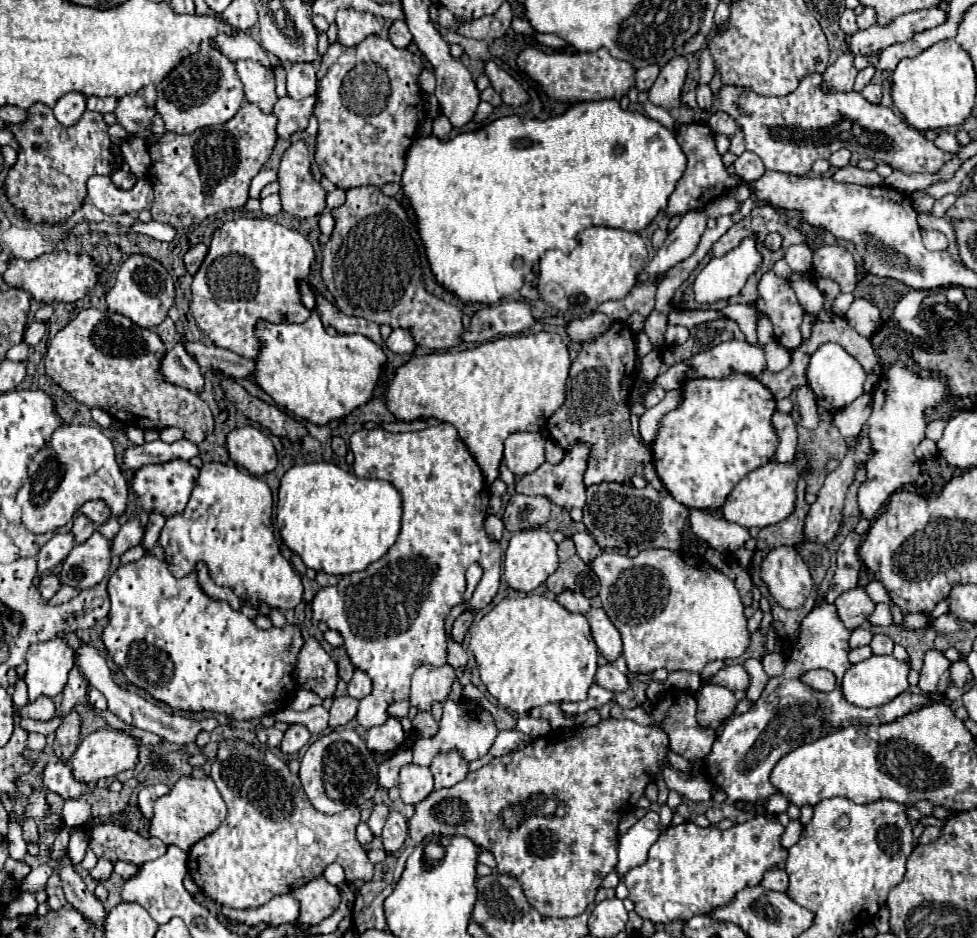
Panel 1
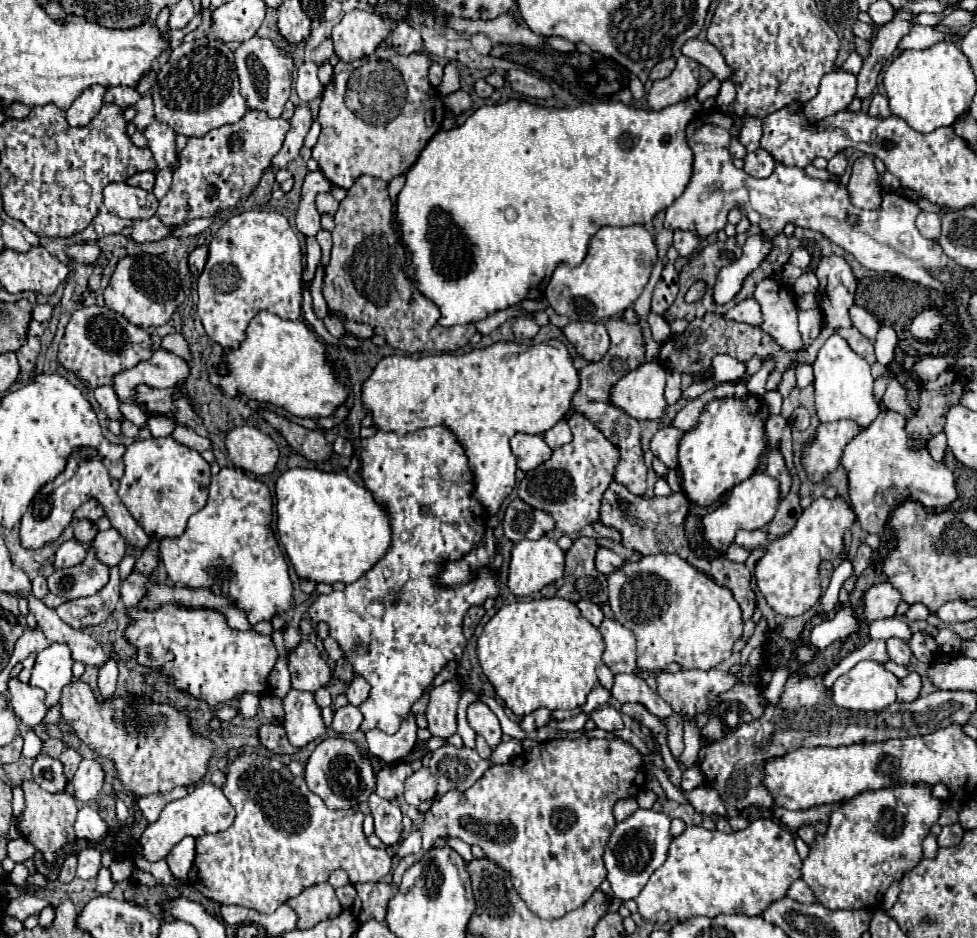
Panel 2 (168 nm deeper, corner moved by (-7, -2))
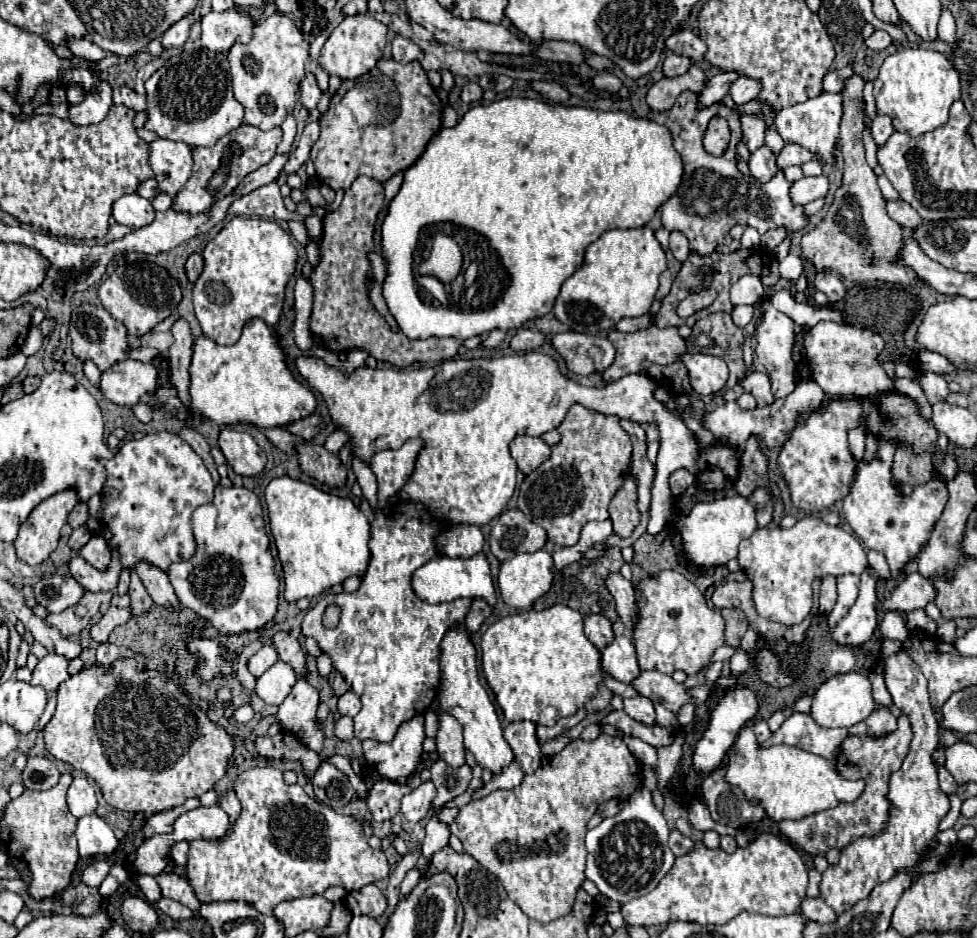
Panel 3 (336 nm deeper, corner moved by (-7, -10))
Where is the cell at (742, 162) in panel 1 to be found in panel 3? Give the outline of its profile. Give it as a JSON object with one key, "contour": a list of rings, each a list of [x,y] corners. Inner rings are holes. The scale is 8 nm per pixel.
{"contour":[[[761,146],[751,154],[749,168],[751,168],[751,176],[755,176],[759,182],[767,182],[779,172],[777,156],[767,146]]]}

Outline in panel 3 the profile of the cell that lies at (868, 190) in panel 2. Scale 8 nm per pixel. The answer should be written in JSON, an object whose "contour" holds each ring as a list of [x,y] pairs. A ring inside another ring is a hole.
{"contour":[[[857,74],[845,80],[841,90],[843,96],[843,120],[841,120],[841,134],[839,134],[839,148],[845,162],[843,184],[837,188],[833,204],[829,206],[825,218],[803,236],[801,252],[803,258],[809,260],[817,272],[835,270],[845,280],[851,282],[867,282],[867,280],[883,280],[883,282],[897,282],[905,286],[925,286],[913,268],[899,266],[899,250],[903,248],[903,228],[895,224],[887,216],[885,198],[877,186],[877,178],[873,168],[865,160],[863,148],[863,84],[865,80]]]}

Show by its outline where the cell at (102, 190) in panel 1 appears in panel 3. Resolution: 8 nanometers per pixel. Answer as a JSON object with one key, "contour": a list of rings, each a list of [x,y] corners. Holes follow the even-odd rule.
{"contour":[[[127,194],[113,204],[113,218],[115,222],[129,228],[143,228],[151,224],[151,220],[155,218],[155,210],[147,198],[139,194]]]}

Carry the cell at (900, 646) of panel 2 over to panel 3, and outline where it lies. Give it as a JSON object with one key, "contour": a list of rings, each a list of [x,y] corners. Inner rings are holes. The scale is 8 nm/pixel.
{"contour":[[[903,650],[885,658],[883,676],[895,706],[909,718],[915,736],[911,740],[911,750],[905,756],[903,766],[891,776],[889,782],[887,798],[891,800],[893,808],[887,828],[879,836],[873,836],[871,840],[855,840],[855,844],[849,844],[841,852],[839,864],[829,866],[829,870],[823,872],[821,898],[837,914],[849,910],[855,902],[867,898],[877,884],[887,882],[891,876],[895,876],[895,872],[911,864],[917,864],[925,856],[927,848],[931,848],[941,818],[945,818],[945,814],[949,812],[949,796],[939,788],[937,768],[931,762],[931,752],[939,744],[937,738],[939,722],[929,702],[927,678],[923,676],[921,668]]]}

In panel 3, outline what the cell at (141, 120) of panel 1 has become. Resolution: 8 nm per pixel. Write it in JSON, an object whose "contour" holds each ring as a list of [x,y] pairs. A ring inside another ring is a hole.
{"contour":[[[163,138],[155,140],[151,144],[149,164],[155,172],[155,180],[159,182],[161,192],[175,198],[183,184],[191,178],[191,146]]]}

